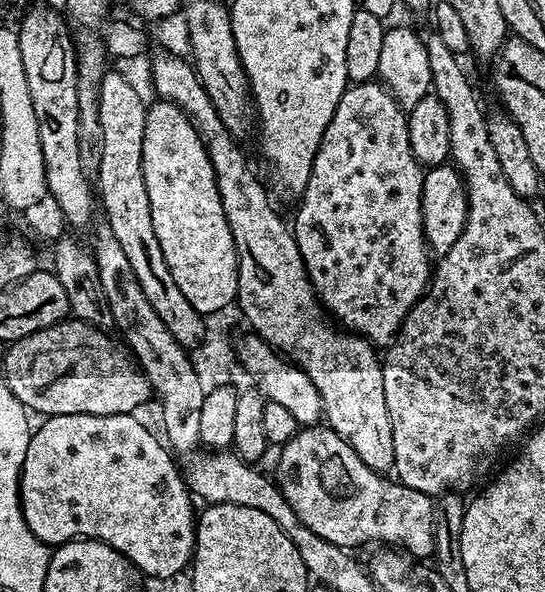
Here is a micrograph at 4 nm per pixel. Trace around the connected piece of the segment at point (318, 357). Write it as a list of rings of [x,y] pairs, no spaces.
[[[160,51],[158,55],[151,64],[151,84],[156,97],[176,104],[191,119],[209,154],[209,162],[213,162],[221,206],[239,255],[237,305],[242,319],[251,323],[254,335],[303,369],[313,386],[317,386],[317,394],[321,394],[326,423],[354,450],[357,458],[369,470],[390,473],[395,467],[393,426],[385,406],[383,360],[380,353],[379,356],[375,353],[376,345],[353,332],[340,330],[325,315],[305,270],[292,225],[279,217],[246,154],[239,149],[240,141],[217,118],[217,110],[213,110],[213,102],[205,94],[194,63],[169,52]]]

